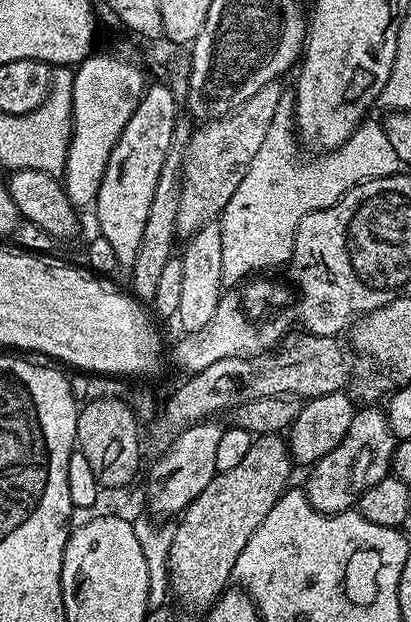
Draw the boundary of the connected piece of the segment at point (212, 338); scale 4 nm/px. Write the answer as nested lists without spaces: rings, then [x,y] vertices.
[[[227,290],[219,297],[217,309],[213,317],[201,328],[201,330],[188,332],[181,336],[171,348],[167,358],[182,373],[188,376],[199,373],[208,366],[213,366],[222,358],[253,358],[272,351],[282,339],[293,329],[293,324],[299,320],[299,311],[296,305],[278,307],[272,314],[273,318],[261,321],[258,326],[245,314],[245,304],[242,295],[235,290]]]

